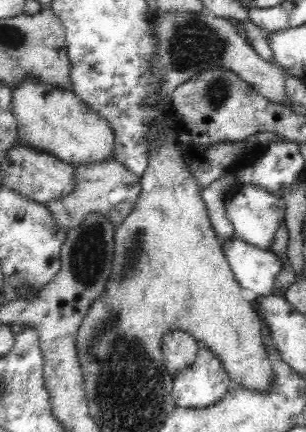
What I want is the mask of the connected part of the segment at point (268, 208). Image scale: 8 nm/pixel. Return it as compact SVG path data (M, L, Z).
M245 183L231 190L225 201L225 213L227 221L233 226L233 236L267 251L270 250L277 227L285 220L286 204L283 197L271 194L259 185Z

